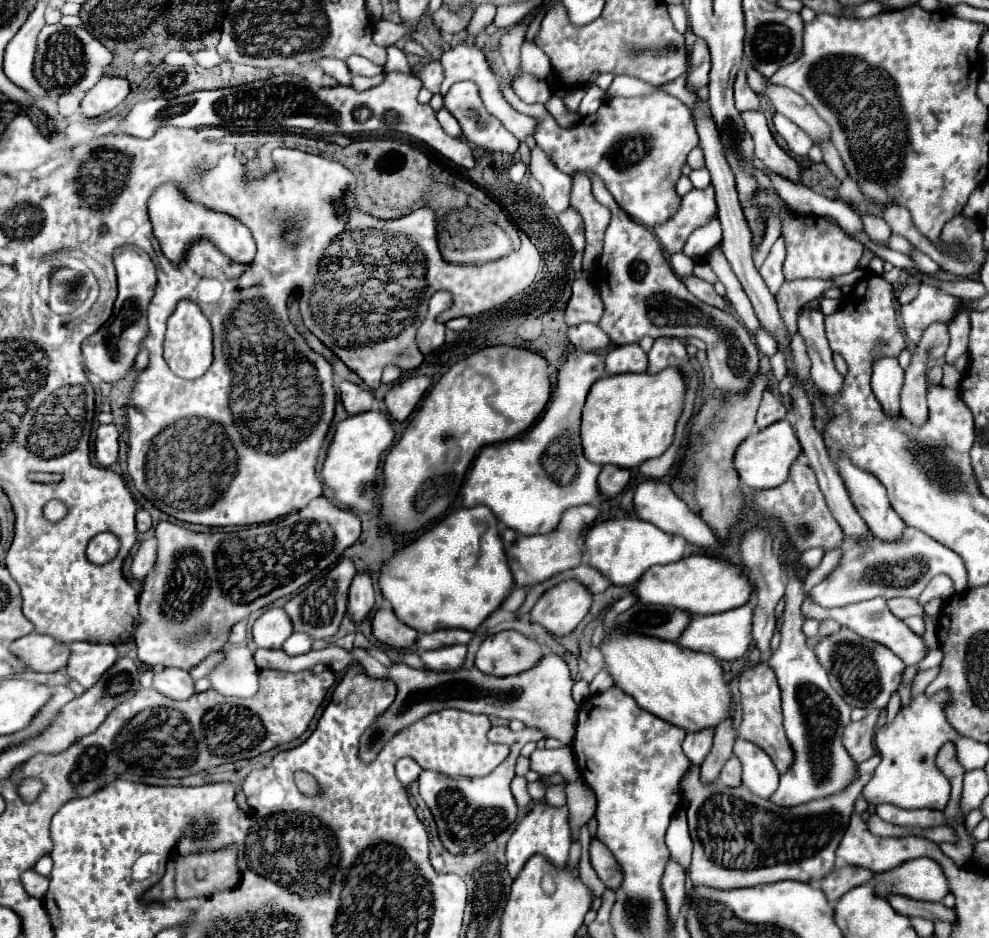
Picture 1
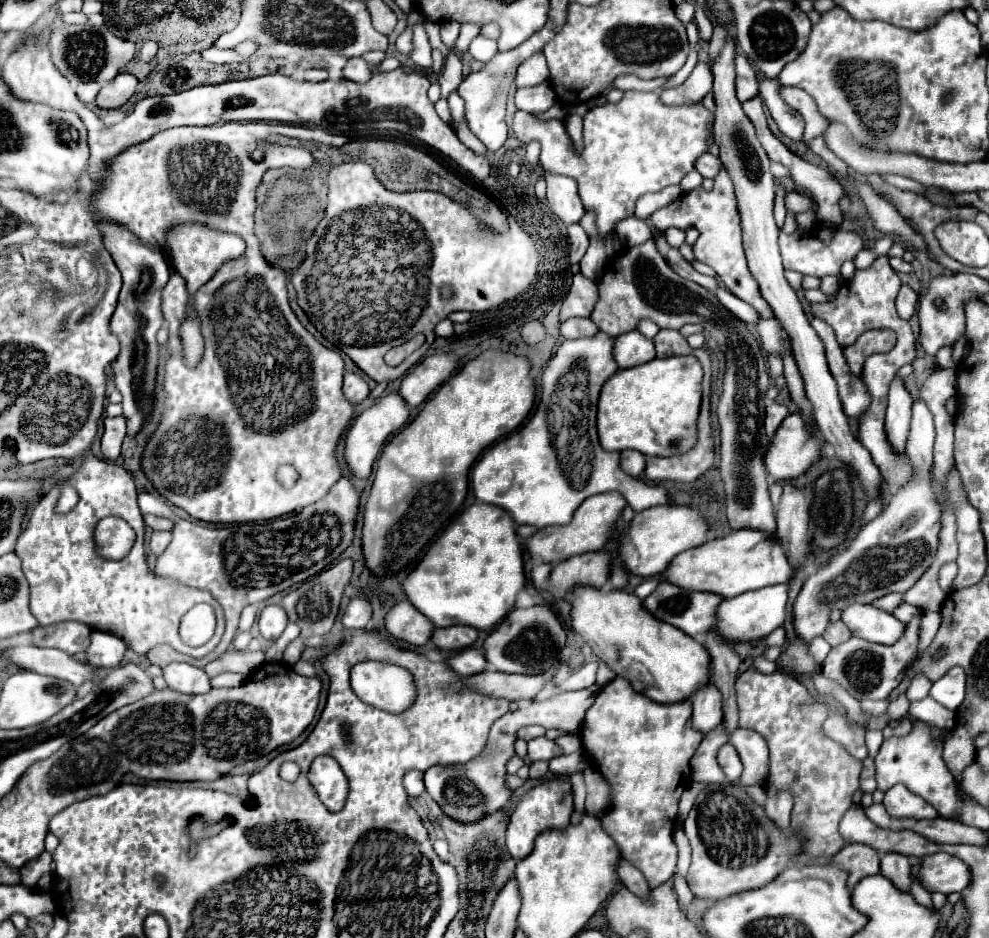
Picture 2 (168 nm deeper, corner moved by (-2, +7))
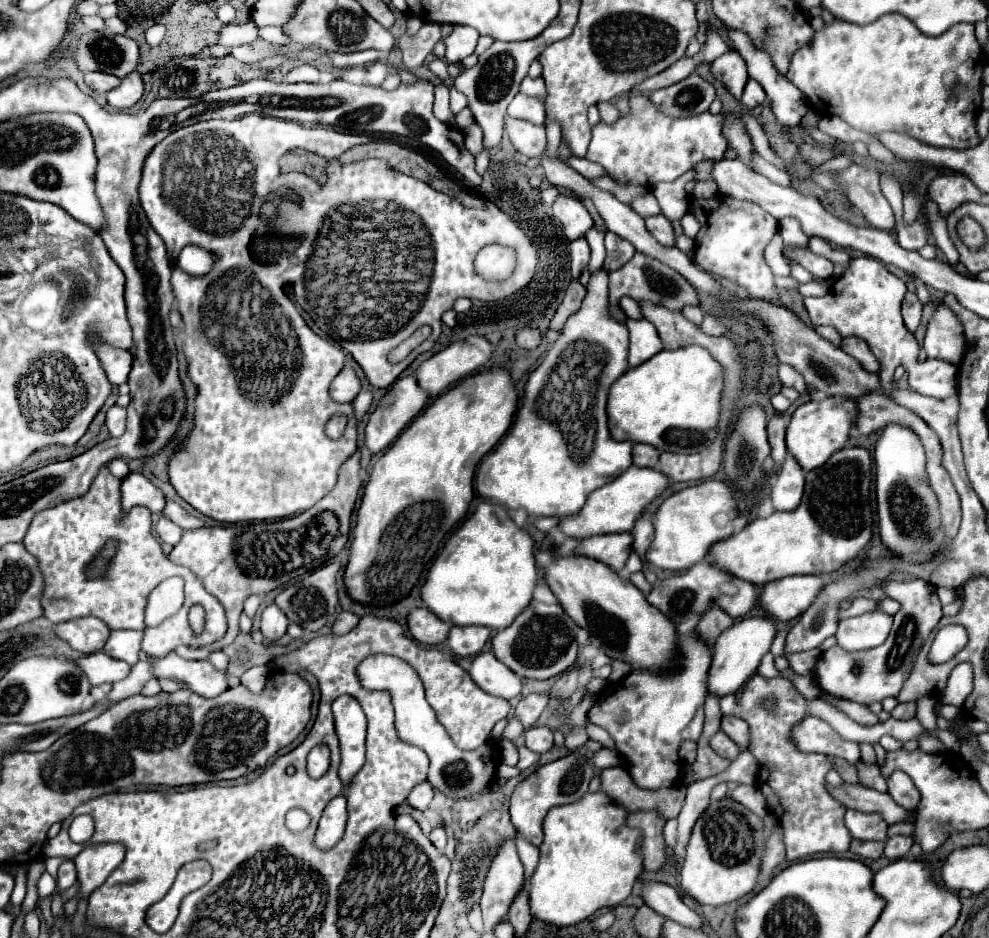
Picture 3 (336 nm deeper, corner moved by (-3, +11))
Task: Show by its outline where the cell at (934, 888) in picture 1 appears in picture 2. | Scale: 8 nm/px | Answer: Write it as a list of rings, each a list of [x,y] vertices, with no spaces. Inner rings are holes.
[[[937,852],[933,856],[923,856],[917,872],[919,884],[927,892],[963,892],[969,886],[969,868],[955,856]]]

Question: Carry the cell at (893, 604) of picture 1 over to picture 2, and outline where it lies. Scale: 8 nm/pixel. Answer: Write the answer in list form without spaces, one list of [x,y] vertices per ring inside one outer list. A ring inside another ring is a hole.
[[[889,594],[889,596],[883,596],[881,600],[875,600],[873,606],[883,608],[887,612],[893,612],[901,602],[903,602],[903,594]]]

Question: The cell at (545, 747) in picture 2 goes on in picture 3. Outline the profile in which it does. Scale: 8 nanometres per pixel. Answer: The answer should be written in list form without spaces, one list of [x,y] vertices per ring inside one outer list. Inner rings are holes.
[[[534,726],[534,728],[528,728],[526,734],[526,746],[532,750],[532,752],[546,752],[552,748],[554,740],[552,740],[552,732],[546,728],[546,726]]]

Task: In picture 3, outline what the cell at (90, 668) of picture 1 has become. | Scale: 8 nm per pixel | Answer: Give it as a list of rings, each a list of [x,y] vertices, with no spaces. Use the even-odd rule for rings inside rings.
[[[112,630],[104,646],[104,652],[116,660],[136,664],[140,654],[140,642],[142,642],[140,630]]]

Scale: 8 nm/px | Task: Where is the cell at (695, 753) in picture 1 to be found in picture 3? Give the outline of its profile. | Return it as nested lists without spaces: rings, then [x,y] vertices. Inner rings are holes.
[[[772,616],[742,618],[742,620],[736,620],[730,628],[726,628],[726,632],[722,632],[722,636],[718,636],[718,640],[714,642],[712,668],[708,676],[710,694],[716,694],[722,698],[726,694],[738,692],[756,674],[762,656],[770,652],[776,632],[778,632],[778,620],[774,620]]]

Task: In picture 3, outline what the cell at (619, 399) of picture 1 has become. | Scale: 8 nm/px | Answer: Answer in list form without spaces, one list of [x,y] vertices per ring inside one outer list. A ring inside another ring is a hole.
[[[686,346],[678,350],[662,350],[646,364],[630,368],[618,378],[608,394],[608,426],[616,440],[644,442],[656,446],[660,452],[694,454],[706,450],[716,440],[716,426],[720,416],[720,398],[724,390],[724,370],[710,352],[702,346]]]

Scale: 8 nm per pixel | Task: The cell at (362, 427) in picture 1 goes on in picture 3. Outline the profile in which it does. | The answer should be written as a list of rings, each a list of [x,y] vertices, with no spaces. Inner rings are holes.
[[[400,376],[390,386],[386,396],[378,402],[376,410],[370,414],[370,420],[366,426],[366,446],[370,448],[370,452],[378,454],[384,448],[388,448],[398,438],[398,434],[412,422],[412,418],[418,416],[418,412],[426,406],[428,400],[430,400],[430,394],[418,386],[416,376]]]

